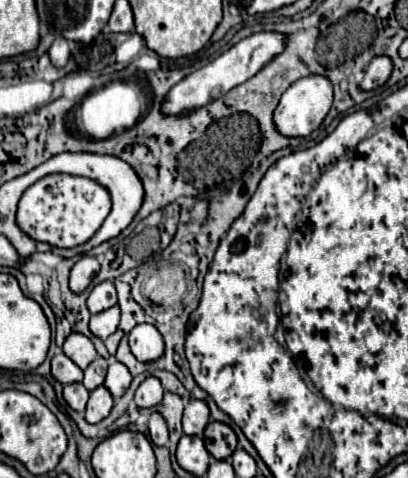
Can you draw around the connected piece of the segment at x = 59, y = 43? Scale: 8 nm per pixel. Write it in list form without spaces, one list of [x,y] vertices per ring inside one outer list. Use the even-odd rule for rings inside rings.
[[[57,36],[55,42],[51,44],[49,58],[51,58],[53,66],[57,66],[57,68],[63,68],[67,64],[67,60],[69,60],[69,46],[67,46],[67,40],[63,36]]]

